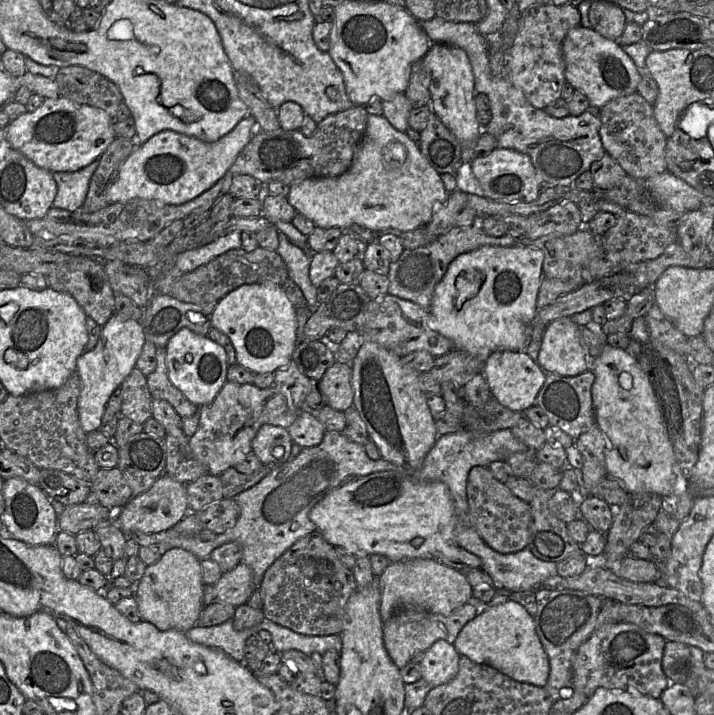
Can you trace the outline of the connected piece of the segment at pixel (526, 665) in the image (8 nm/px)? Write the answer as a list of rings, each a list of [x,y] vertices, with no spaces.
[[[515,599],[482,610],[459,632],[454,648],[479,665],[487,665],[509,678],[544,687],[549,677],[549,660],[536,633],[534,618]]]

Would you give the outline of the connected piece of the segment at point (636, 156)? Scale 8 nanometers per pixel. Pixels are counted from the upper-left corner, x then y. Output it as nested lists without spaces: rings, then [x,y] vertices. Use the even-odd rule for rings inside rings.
[[[637,91],[615,98],[600,108],[599,130],[604,149],[636,179],[645,179],[667,170],[665,147],[667,137],[661,130],[653,113],[653,106]]]

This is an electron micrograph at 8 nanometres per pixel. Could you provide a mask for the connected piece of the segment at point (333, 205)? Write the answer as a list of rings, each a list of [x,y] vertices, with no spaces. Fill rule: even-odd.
[[[368,114],[365,133],[358,143],[351,167],[337,177],[307,178],[290,185],[287,199],[296,212],[311,220],[316,227],[344,230],[358,224],[374,233],[390,229],[408,232],[426,225],[435,210],[448,198],[439,174],[423,156],[418,143],[398,131],[381,115]]]

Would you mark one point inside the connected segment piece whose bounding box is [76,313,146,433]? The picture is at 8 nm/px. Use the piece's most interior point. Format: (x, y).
(101, 370)

